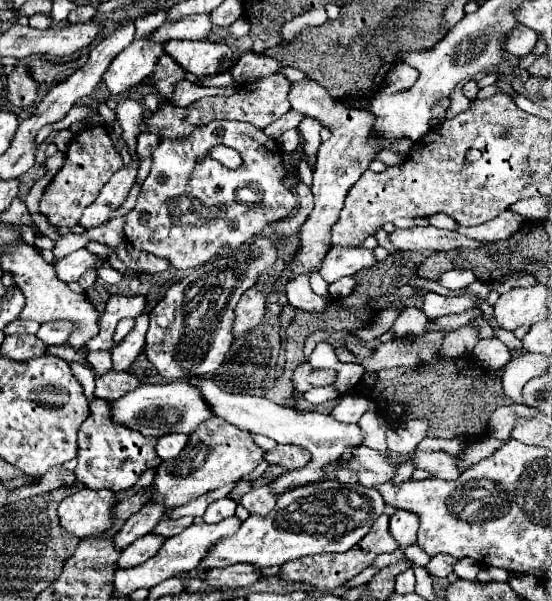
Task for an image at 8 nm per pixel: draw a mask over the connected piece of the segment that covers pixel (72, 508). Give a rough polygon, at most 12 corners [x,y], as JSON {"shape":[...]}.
{"shape":[[80,489],[58,505],[64,531],[86,537],[112,523],[114,493]]}

